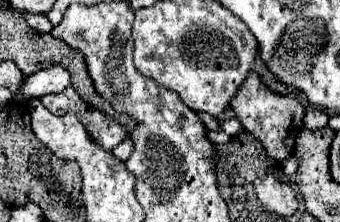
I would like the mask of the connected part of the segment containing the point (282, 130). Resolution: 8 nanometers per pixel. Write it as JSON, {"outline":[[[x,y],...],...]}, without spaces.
{"outline":[[[250,73],[250,77],[244,81],[240,87],[240,93],[232,99],[232,109],[236,117],[242,121],[248,133],[252,133],[266,149],[268,157],[276,161],[284,161],[286,157],[292,155],[294,151],[294,141],[302,129],[302,117],[304,117],[304,107],[298,103],[294,97],[280,97],[268,91],[256,73]]]}

